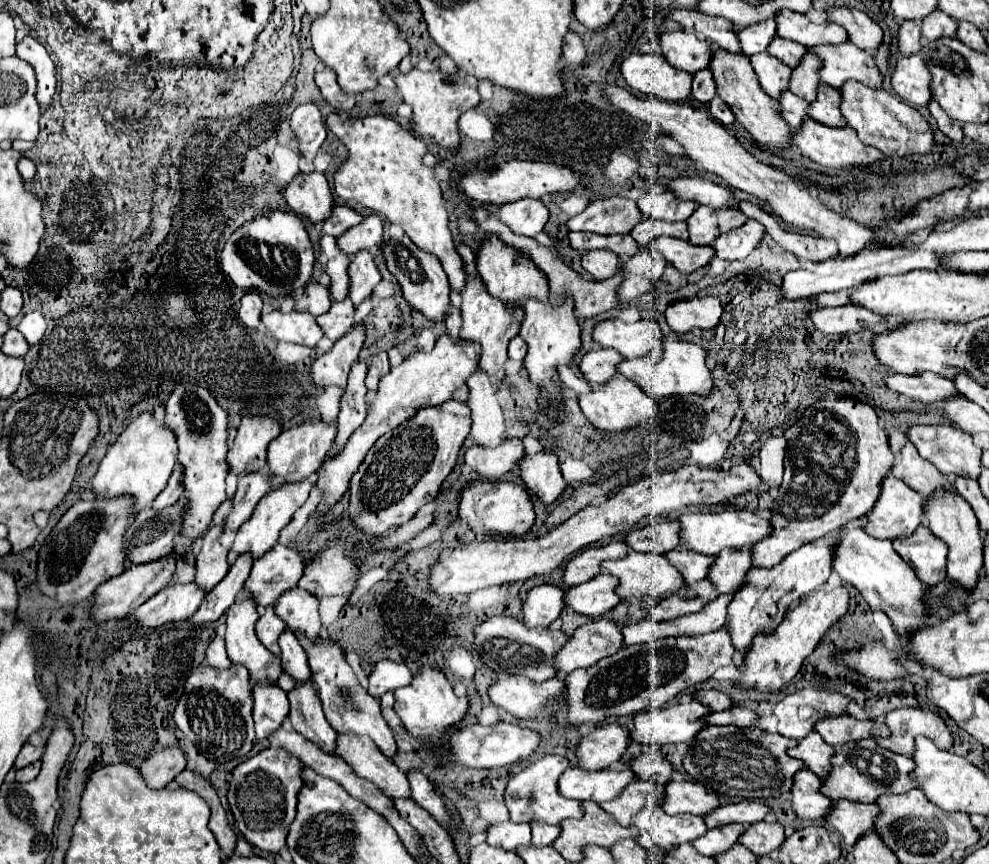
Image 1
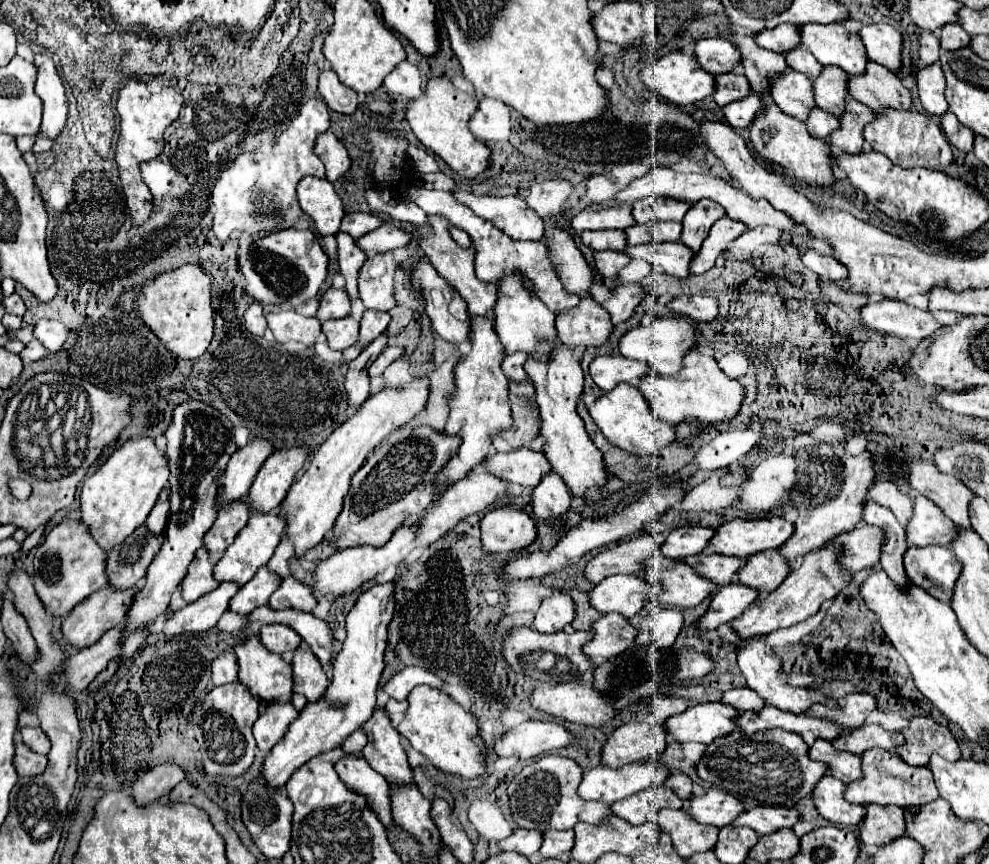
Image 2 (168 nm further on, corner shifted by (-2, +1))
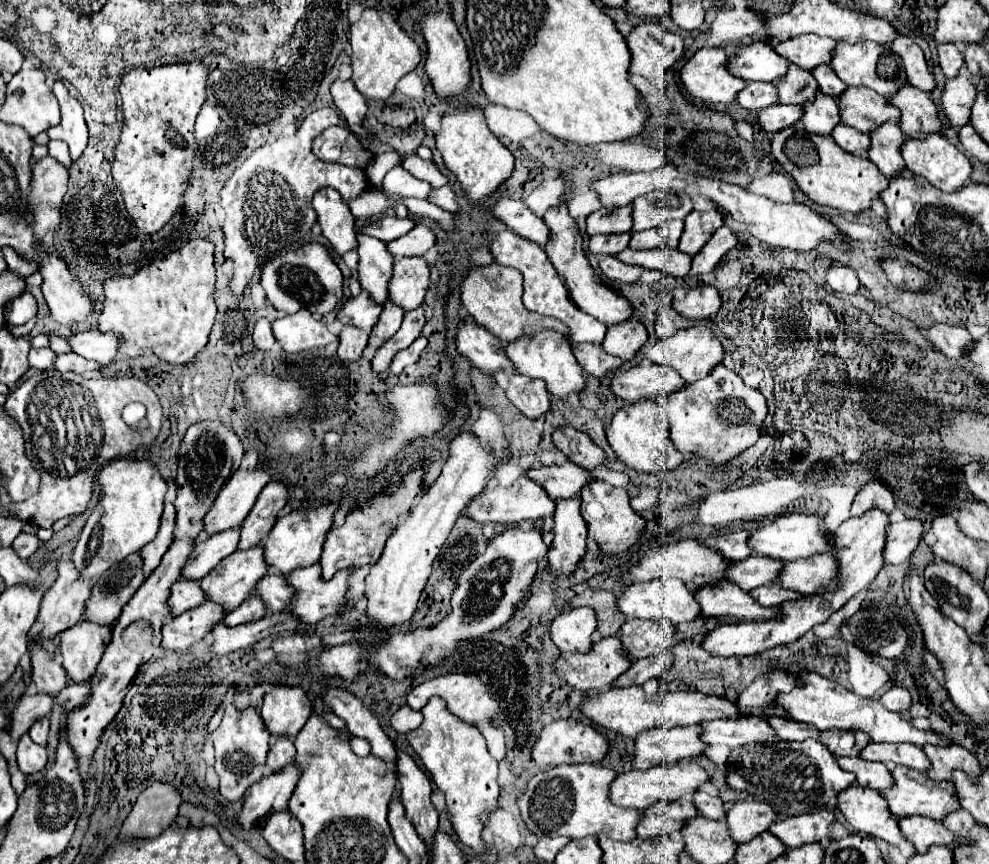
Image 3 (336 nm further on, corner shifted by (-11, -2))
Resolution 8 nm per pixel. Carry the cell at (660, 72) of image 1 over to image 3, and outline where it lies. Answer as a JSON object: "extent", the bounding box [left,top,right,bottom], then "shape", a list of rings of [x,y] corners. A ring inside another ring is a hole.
{"extent":[681,47,747,103],"shape":[[[703,47],[683,65],[681,85],[705,103],[729,103],[747,83],[727,71],[725,49]]]}

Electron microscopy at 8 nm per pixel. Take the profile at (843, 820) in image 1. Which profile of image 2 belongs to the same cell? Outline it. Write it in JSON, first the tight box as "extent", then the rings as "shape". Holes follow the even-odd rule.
{"extent":[858,804,906,846],"shape":[[[868,804],[866,818],[858,826],[860,842],[866,846],[874,844],[888,844],[896,838],[906,836],[906,822],[904,822],[904,810],[898,806],[876,806]]]}

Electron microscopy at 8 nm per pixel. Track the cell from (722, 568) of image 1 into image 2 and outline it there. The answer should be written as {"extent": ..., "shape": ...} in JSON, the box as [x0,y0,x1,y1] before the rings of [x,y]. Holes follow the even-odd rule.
{"extent":[738,550,792,592],"shape":[[[778,550],[754,554],[752,558],[748,558],[746,564],[748,566],[740,570],[738,580],[740,584],[746,584],[760,592],[776,590],[784,582],[784,578],[792,572],[790,562],[782,554],[778,554]]]}

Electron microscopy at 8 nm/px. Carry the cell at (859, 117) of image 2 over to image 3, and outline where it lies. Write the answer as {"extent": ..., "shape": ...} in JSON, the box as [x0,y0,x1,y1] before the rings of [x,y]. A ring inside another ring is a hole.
{"extent":[867,121,905,177],"shape":[[[885,121],[869,133],[871,147],[867,149],[867,159],[875,163],[875,167],[885,177],[895,177],[905,171],[905,161],[901,161],[899,145],[903,141],[903,133],[895,121]]]}

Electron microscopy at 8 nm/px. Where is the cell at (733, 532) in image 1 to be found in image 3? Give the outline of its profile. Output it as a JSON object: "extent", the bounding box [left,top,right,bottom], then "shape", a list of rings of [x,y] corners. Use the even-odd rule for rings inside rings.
{"extent":[747,515,827,561],"shape":[[[783,515],[779,519],[775,519],[771,525],[765,525],[757,531],[749,533],[747,545],[751,547],[753,553],[757,555],[765,555],[771,559],[779,559],[779,561],[793,561],[793,559],[801,559],[801,557],[809,557],[813,553],[819,551],[827,551],[827,531],[821,529],[819,525],[823,525],[823,519],[819,515]]]}

